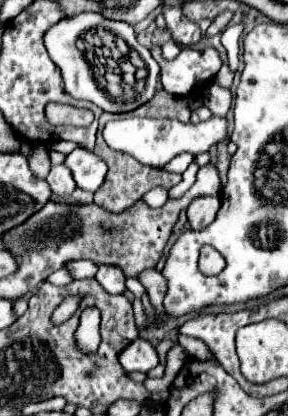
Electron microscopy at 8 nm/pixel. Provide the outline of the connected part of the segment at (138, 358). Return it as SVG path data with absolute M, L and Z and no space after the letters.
M137 337L131 345L127 345L121 353L119 353L119 363L123 365L125 371L143 371L147 373L149 369L153 369L159 359L157 353L153 349L153 345L141 337Z

